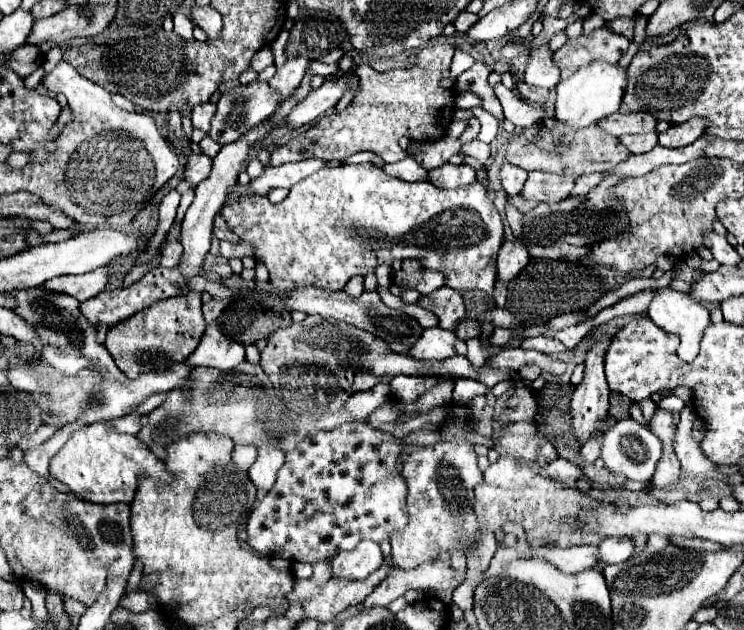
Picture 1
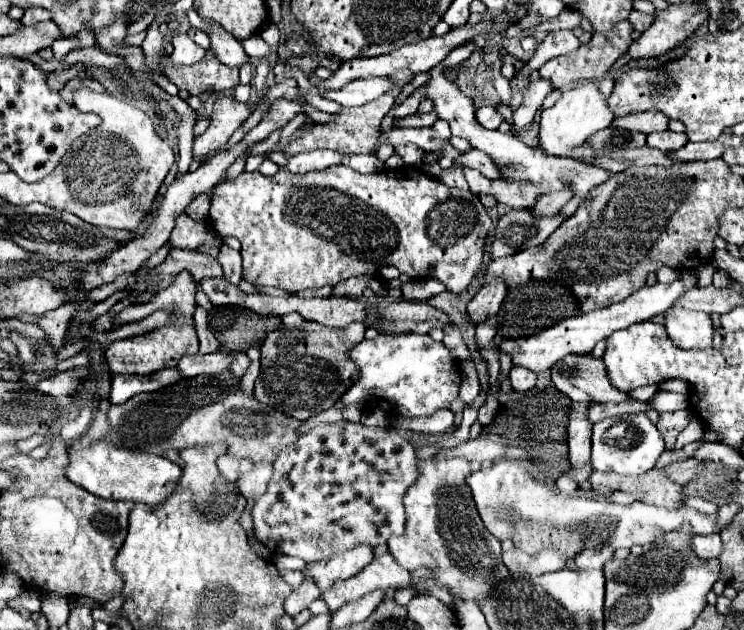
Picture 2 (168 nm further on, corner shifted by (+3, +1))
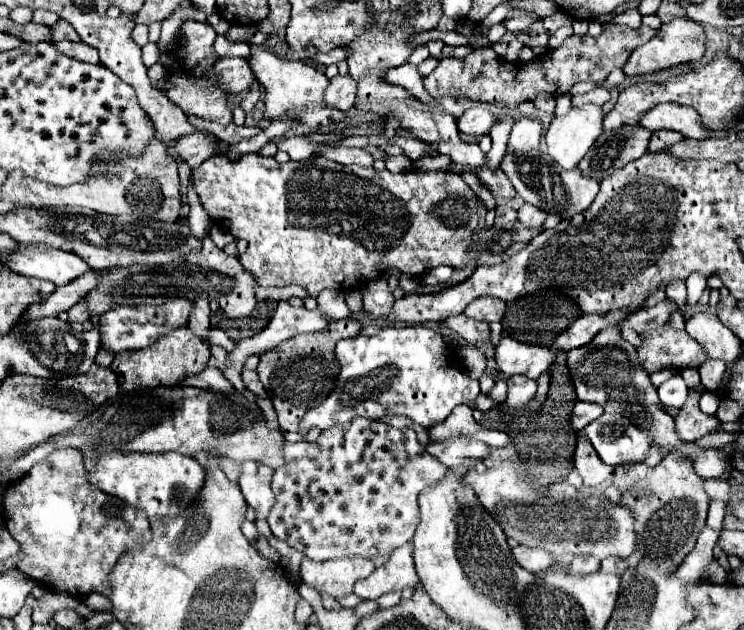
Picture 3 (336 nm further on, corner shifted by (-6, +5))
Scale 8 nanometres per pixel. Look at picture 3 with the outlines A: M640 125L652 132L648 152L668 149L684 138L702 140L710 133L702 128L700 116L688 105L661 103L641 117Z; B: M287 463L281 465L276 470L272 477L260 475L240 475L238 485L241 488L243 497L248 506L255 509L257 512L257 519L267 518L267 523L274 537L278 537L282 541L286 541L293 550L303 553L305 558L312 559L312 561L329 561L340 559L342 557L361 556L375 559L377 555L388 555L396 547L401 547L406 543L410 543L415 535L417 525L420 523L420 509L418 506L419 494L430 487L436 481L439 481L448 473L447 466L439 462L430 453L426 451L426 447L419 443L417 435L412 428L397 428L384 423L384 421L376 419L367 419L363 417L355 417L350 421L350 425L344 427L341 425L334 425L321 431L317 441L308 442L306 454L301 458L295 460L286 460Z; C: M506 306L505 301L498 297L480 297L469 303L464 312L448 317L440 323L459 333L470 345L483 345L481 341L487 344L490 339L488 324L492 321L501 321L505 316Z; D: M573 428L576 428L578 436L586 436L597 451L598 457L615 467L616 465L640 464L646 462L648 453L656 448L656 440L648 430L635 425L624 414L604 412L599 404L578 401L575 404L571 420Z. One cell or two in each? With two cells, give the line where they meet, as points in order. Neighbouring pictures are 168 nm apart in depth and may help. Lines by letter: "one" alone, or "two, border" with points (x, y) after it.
A: two, border (652, 132), (659, 129), (676, 130), (683, 138)
B: two, border (271, 477), (270, 486), (275, 500), (266, 515), (267, 517)
C: two, border (463, 312), (470, 318), (485, 320), (488, 323)
D: two, border (603, 411), (597, 418), (590, 421), (578, 432)

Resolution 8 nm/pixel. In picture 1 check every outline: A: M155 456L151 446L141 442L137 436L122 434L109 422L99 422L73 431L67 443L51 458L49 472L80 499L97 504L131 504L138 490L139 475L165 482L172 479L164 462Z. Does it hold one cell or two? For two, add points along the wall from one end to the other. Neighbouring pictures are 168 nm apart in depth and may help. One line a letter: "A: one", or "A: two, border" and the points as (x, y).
A: one

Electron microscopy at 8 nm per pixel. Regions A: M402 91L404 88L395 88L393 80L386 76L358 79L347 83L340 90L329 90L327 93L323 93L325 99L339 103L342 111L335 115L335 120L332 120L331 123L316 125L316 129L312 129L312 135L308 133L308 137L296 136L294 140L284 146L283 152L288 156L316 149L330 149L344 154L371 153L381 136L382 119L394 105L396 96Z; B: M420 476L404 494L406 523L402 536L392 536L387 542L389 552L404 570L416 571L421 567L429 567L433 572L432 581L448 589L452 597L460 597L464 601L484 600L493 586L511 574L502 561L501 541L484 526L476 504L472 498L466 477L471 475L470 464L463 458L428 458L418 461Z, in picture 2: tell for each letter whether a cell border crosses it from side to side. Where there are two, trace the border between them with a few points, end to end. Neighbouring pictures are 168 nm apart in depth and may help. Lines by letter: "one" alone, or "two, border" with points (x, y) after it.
A: two, border (396, 95), (390, 91), (359, 106), (344, 106), (342, 108)
B: one

